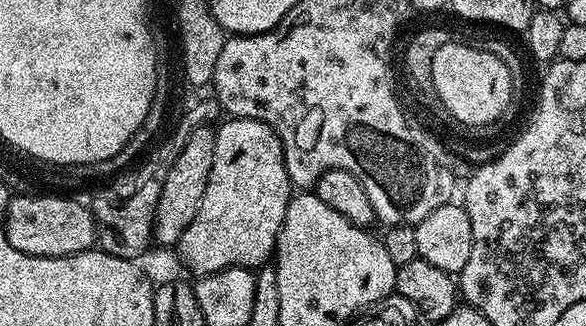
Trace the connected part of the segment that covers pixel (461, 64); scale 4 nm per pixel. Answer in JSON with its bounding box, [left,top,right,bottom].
[433,39,511,127]

